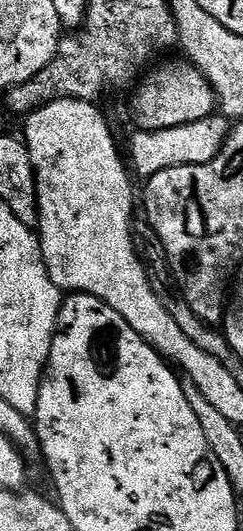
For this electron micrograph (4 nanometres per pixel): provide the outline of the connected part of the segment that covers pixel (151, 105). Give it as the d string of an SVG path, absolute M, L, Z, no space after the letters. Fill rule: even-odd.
M180 61L165 62L162 66L154 65L132 91L134 94L129 102L129 110L133 113L134 127L137 130L162 130L183 124L195 124L195 120L203 120L214 113L217 95L214 94L211 84L192 62Z

